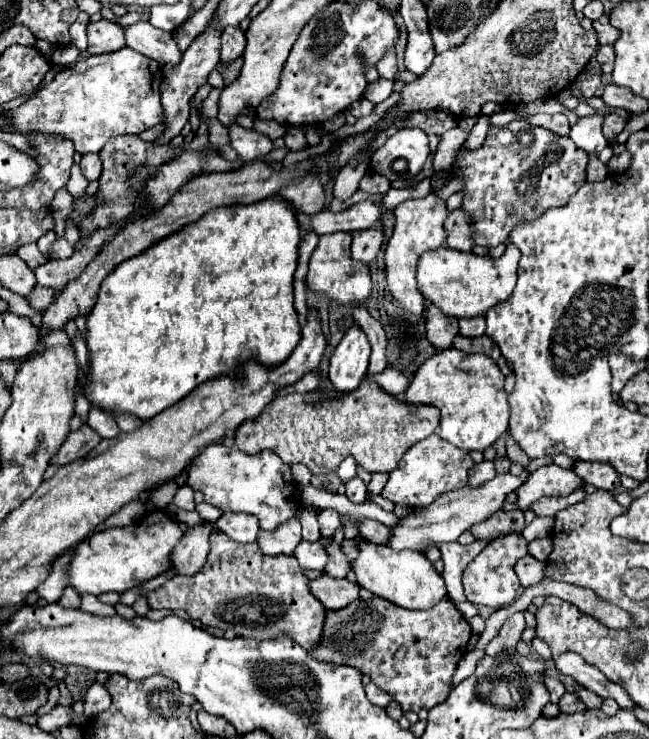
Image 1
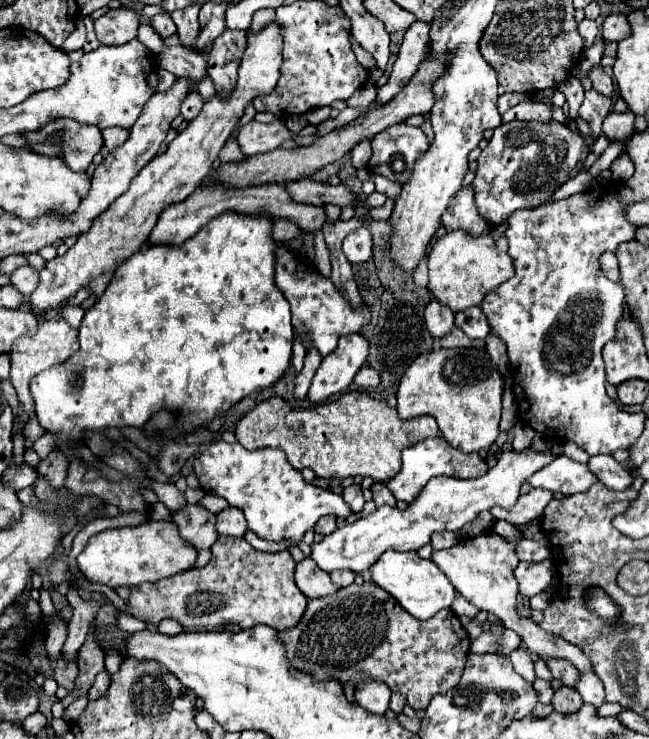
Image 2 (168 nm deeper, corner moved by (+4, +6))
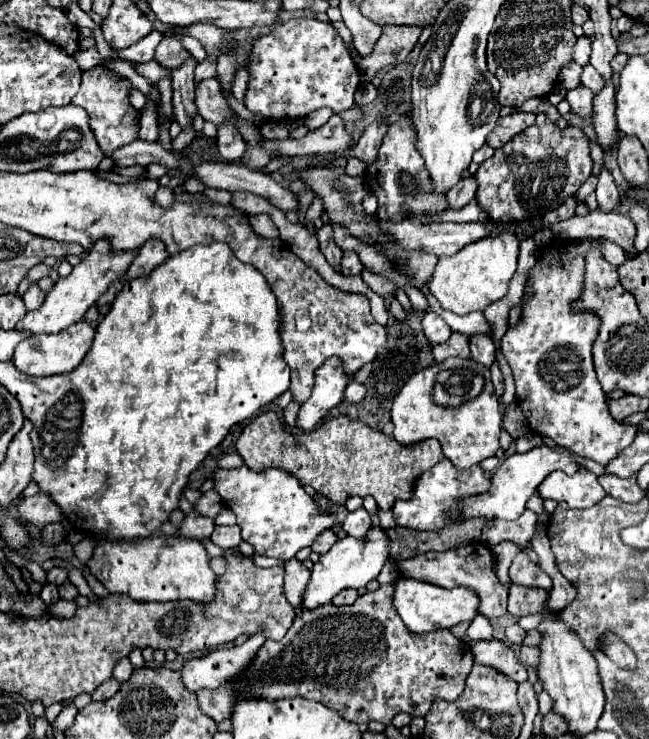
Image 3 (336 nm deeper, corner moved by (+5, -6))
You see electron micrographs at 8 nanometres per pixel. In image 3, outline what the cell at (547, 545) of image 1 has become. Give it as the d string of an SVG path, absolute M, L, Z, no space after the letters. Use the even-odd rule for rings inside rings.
M520 552L512 560L510 580L512 580L512 584L520 584L520 586L534 586L534 588L542 588L542 590L552 588L552 578L544 570L540 570L540 566L534 564L526 556L526 552Z

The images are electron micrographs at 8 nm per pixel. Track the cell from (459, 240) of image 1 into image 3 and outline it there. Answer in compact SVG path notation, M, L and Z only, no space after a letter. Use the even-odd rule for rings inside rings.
M474 176L470 178L462 178L454 188L450 188L448 192L448 204L450 208L458 210L462 206L466 206L474 196L476 196L476 188L478 188L478 182L474 180Z

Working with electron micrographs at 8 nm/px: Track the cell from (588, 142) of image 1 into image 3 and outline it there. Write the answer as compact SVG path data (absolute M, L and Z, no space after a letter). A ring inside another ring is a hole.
M582 84L578 88L568 90L568 96L566 96L566 100L572 106L572 112L576 112L584 118L592 118L592 98L594 98L594 94L590 92L590 88L586 88Z

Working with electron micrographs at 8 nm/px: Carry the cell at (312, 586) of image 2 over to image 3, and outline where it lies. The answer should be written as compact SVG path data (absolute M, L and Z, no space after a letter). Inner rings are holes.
M288 560L284 564L286 576L284 576L284 592L288 602L298 610L298 604L302 604L302 592L306 588L306 580L310 580L310 570L298 560Z

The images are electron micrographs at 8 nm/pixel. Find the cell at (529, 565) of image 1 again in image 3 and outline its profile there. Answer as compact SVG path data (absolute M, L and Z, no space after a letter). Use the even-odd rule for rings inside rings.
M512 584L508 588L508 612L514 618L526 616L526 614L538 614L544 608L546 598L548 598L548 592L542 588Z

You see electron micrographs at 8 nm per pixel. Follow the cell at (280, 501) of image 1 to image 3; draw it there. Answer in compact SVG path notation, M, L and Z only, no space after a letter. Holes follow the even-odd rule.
M248 466L238 470L218 470L214 482L214 490L228 502L238 518L242 540L250 542L256 554L280 558L284 562L292 560L300 548L310 546L320 532L334 526L334 516L320 512L298 480L278 468L268 468L264 472L254 472Z

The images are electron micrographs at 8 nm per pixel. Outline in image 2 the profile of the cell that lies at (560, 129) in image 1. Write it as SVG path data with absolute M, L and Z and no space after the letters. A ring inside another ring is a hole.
M525 100L513 108L509 108L505 114L503 114L503 122L509 122L509 120L531 120L531 122L549 122L553 120L551 116L551 108L545 106L545 104L539 104L539 102L533 102L533 100Z

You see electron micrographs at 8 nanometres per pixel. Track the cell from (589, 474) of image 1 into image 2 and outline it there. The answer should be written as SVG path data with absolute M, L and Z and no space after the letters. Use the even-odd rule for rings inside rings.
M607 454L591 456L587 466L597 476L597 480L605 484L609 490L627 490L633 482L629 470L623 464L619 464L613 456Z

